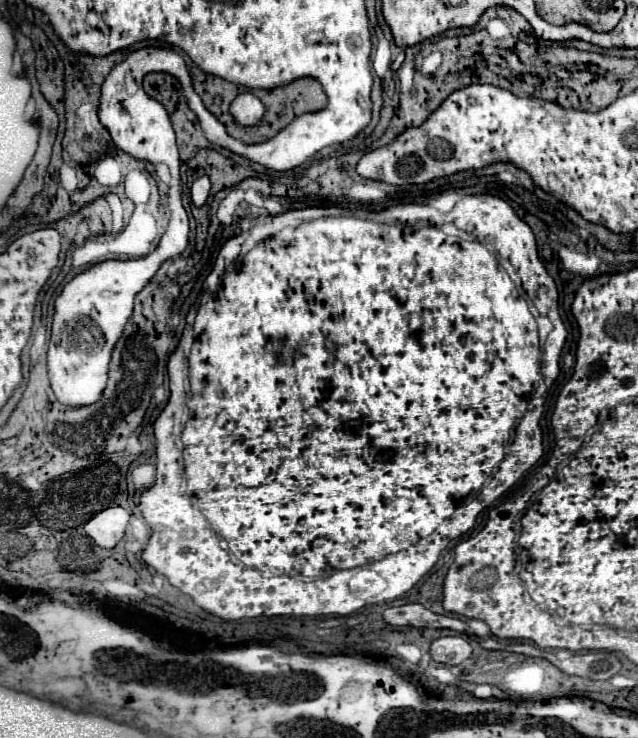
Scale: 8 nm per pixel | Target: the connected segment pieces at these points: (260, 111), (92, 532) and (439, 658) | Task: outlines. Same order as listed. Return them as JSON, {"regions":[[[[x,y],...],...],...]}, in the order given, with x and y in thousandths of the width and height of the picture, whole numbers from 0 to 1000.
{"regions":[[[[381,125],[381,127],[375,127],[375,130],[362,138],[359,152],[362,152],[365,163],[368,163],[375,171],[390,173],[390,171],[400,171],[400,168],[406,168],[406,165],[412,163],[418,146],[415,146],[415,141],[412,141],[403,130],[397,130],[393,125]]],[[[190,686],[183,688],[165,688],[152,699],[146,699],[133,710],[133,724],[146,729],[146,734],[158,743],[180,743],[193,726],[196,726],[196,713],[202,707],[202,694],[193,691]]],[[[697,862],[676,870],[676,892],[697,902],[716,902],[738,889],[738,873],[729,862]]]]}

